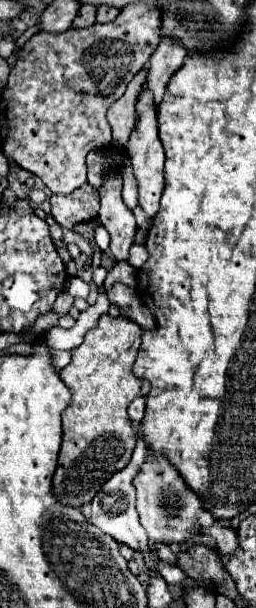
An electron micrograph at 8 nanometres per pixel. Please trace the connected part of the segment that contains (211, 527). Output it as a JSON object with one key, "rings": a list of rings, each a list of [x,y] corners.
{"rings":[[[149,454],[147,460],[143,462],[143,468],[139,476],[135,478],[135,488],[137,488],[137,512],[141,516],[141,524],[149,534],[149,556],[153,560],[155,570],[159,572],[159,556],[155,550],[155,544],[171,544],[171,542],[181,542],[185,540],[191,532],[201,532],[201,534],[211,534],[217,538],[217,550],[227,556],[233,554],[239,548],[239,536],[231,528],[221,528],[217,520],[201,506],[199,498],[195,492],[187,488],[179,472],[161,456]]]}

